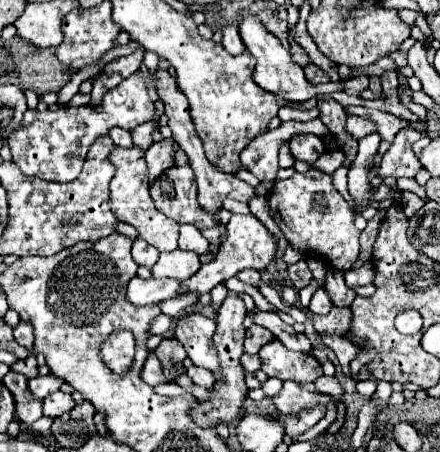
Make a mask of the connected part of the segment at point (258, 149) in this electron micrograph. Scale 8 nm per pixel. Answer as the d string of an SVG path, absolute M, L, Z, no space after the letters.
M318 119L308 123L298 121L286 121L274 131L266 131L258 137L254 137L248 147L240 153L242 165L256 175L260 181L274 181L278 171L278 149L282 141L288 141L294 133L316 133L320 137L326 135L326 127Z

